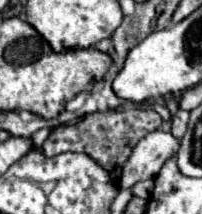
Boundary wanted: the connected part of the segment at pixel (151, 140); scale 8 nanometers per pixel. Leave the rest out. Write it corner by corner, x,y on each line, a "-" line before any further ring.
150,132
144,136
128,156
122,166
122,176
118,180
120,188
130,188
140,180
156,178
162,164
178,152
178,140
170,132

